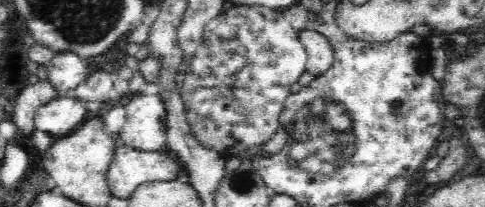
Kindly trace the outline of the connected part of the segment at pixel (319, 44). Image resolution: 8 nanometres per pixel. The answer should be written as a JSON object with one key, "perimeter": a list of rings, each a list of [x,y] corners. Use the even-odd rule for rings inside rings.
{"perimeter":[[[312,29],[299,32],[298,39],[307,53],[305,71],[314,78],[324,76],[333,64],[333,47],[327,37]]]}

